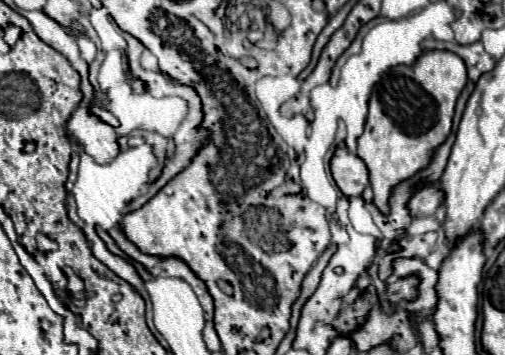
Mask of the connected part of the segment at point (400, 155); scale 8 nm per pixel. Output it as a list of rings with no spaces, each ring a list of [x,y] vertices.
[[[425,52],[413,66],[391,68],[375,86],[369,100],[365,132],[357,140],[357,156],[365,162],[375,194],[375,206],[389,214],[391,190],[425,170],[435,150],[447,140],[459,92],[467,84],[467,68],[453,52]]]

